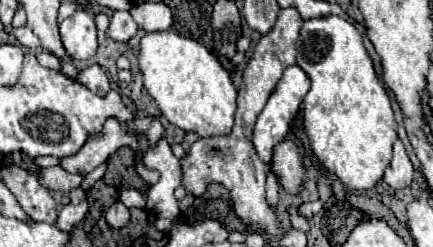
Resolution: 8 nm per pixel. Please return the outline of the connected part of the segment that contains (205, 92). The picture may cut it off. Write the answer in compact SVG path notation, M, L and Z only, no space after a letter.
M167 30L151 32L141 38L139 68L147 92L173 126L201 138L225 136L231 132L235 124L237 90L231 82L231 74L205 46Z

